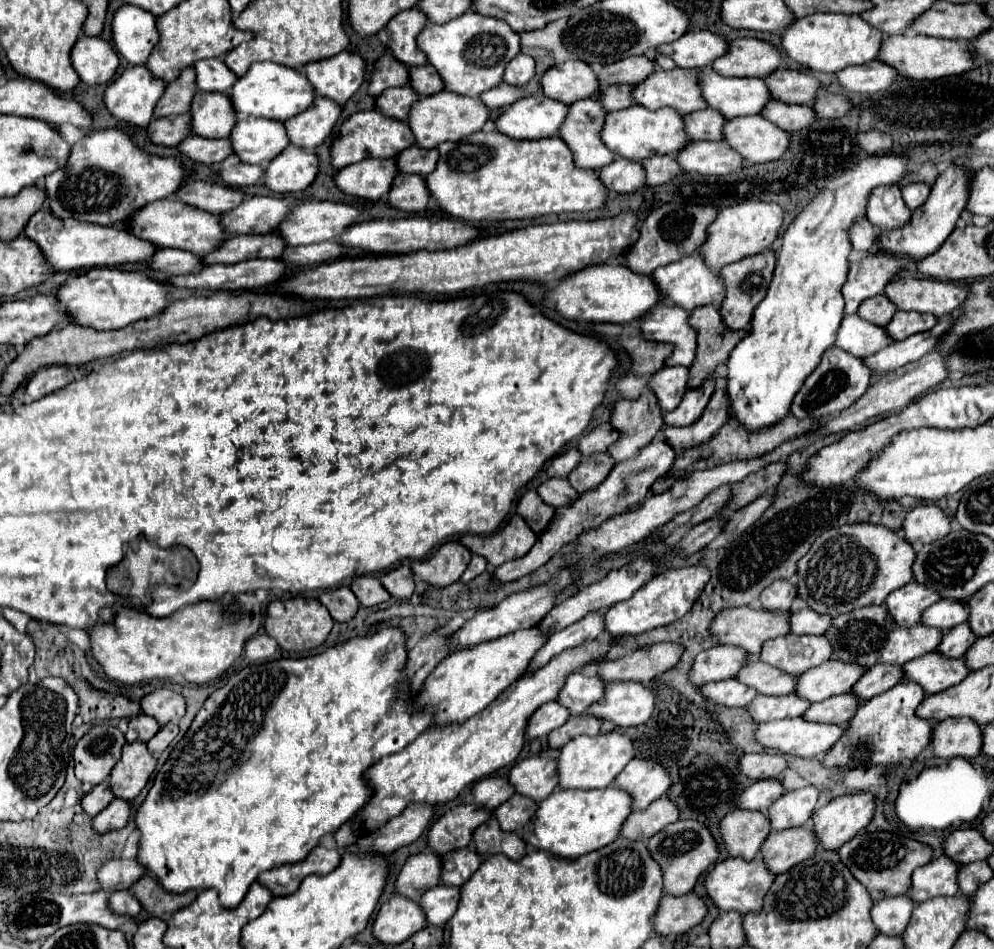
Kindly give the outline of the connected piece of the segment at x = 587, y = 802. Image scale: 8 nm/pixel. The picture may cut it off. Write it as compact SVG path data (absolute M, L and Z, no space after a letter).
M605 787L605 789L559 789L551 793L545 801L539 803L539 811L531 825L523 831L525 841L529 839L531 847L551 851L559 857L581 857L595 849L601 849L613 843L625 819L631 813L631 795L619 787Z

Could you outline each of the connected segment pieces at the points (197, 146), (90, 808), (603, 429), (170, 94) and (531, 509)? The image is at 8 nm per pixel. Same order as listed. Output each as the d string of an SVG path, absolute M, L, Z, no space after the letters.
M189 135L179 145L179 151L191 157L193 161L213 165L213 163L221 163L223 159L227 159L233 153L233 147L229 139L207 139L199 135Z
M103 781L99 783L93 791L89 791L85 797L83 797L83 809L89 813L89 815L97 815L99 811L103 811L111 801L115 799L111 787L109 787L109 781Z
M601 423L597 427L593 427L587 435L583 435L577 441L577 449L583 455L593 455L593 453L605 453L609 449L609 445L613 445L619 439L619 433L609 425L609 423Z
M187 67L179 79L167 85L167 91L163 99L157 103L155 117L175 117L181 113L191 111L191 101L193 101L193 85L195 85L195 67Z
M531 489L519 497L517 515L521 515L527 521L527 525L533 529L533 533L539 535L547 527L549 519L553 519L555 509L549 507L547 503L543 503L543 499L539 499L537 491Z

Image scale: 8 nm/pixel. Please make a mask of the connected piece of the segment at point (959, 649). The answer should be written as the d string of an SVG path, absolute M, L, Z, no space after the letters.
M961 623L955 625L951 631L947 631L943 635L943 643L937 647L939 651L943 651L943 655L951 655L951 657L963 657L967 653L967 649L977 641L975 633L971 631L969 623Z

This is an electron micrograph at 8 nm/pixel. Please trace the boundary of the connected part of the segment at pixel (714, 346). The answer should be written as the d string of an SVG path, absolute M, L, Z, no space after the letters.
M711 305L691 311L689 325L697 333L697 351L695 361L689 369L687 387L699 387L699 383L703 383L703 379L711 371L717 371L717 367L727 361L733 343L737 343L747 333L731 333L729 329L725 329L721 323L719 309Z

